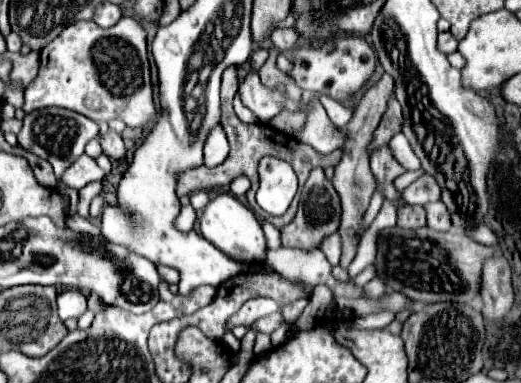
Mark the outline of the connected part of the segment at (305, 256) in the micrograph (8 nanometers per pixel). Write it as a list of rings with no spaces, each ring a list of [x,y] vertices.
[[[278,248],[268,250],[268,258],[263,262],[272,266],[279,274],[311,285],[326,284],[334,292],[334,296],[358,298],[364,296],[362,288],[354,284],[344,284],[332,276],[330,264],[320,250],[296,250],[296,248]]]

